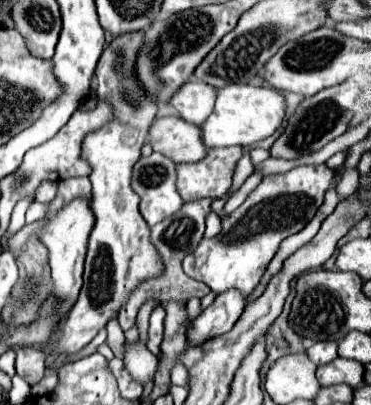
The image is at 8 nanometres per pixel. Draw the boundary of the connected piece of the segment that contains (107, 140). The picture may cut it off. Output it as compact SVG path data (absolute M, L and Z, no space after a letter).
M142 31L120 35L104 49L96 67L98 97L114 107L116 119L100 131L90 133L82 145L82 155L92 167L92 211L96 223L90 233L80 297L52 341L56 353L76 353L86 347L98 331L118 315L138 283L154 279L164 271L160 253L154 243L150 243L150 227L138 211L140 199L130 187L132 167L140 159L140 147L144 145L150 123L156 117L156 101L142 91L134 77L134 61L140 43Z

